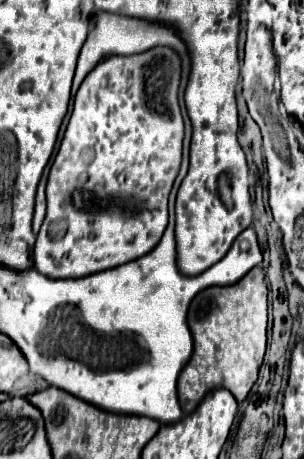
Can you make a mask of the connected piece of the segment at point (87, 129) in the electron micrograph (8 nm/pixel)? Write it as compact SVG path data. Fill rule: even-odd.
M152 48L152 50L148 50L144 54L136 54L136 56L112 56L104 62L100 62L88 74L88 78L82 82L82 86L75 96L70 124L67 126L60 150L54 158L54 164L50 168L50 176L48 176L48 188L46 188L48 210L46 210L42 228L36 236L34 254L32 254L34 268L40 274L44 274L48 278L82 278L86 274L96 274L96 272L132 262L132 260L148 254L158 244L158 240L168 224L168 194L172 190L172 184L174 184L174 178L178 174L180 160L182 160L184 122L182 122L180 106L178 106L178 84L180 84L180 58L170 48Z

